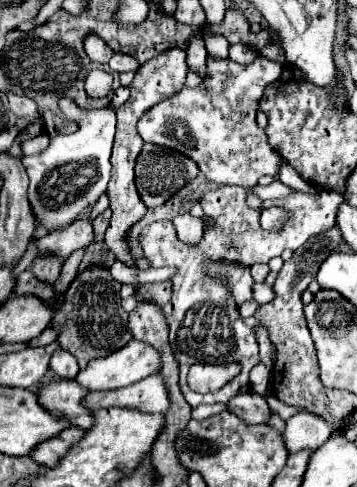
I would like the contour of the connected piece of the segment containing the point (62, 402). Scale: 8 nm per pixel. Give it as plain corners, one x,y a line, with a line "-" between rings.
55,380
37,394
41,394
41,404
45,404
45,408
67,414
69,420
73,420
73,424
79,428
89,428
95,422
95,412
83,408
83,400
89,390
79,388
79,384
73,380

